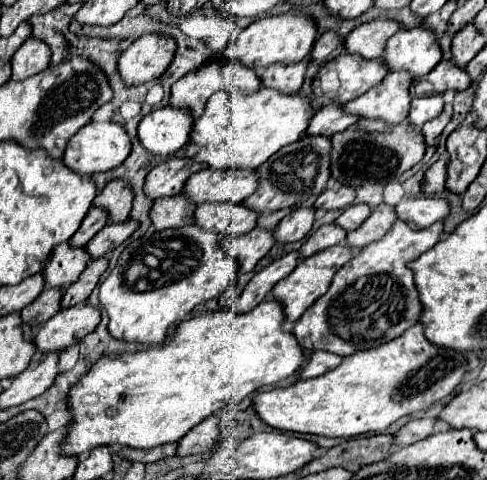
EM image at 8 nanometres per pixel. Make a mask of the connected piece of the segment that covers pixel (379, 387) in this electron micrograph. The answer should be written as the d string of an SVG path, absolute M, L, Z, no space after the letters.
M416 323L394 341L388 341L376 349L366 349L344 357L344 361L326 375L298 381L296 385L278 387L268 393L256 395L254 407L262 421L282 431L314 433L324 437L356 437L362 433L382 433L400 417L412 415L416 411L424 411L432 403L448 397L464 379L466 365L468 361L460 351L434 347L434 343L430 343L424 337L422 323Z

